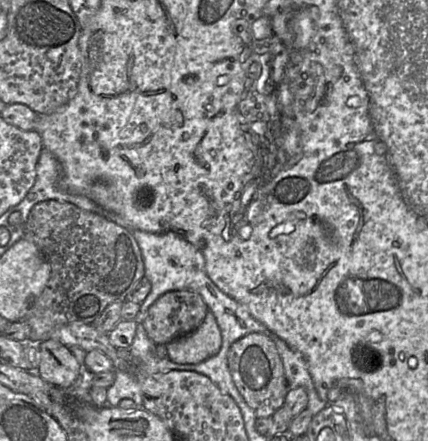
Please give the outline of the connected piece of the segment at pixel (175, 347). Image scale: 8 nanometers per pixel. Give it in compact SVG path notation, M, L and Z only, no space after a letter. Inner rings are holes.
M208 311L195 331L166 344L167 358L176 364L198 364L215 356L221 344L222 336L216 318Z

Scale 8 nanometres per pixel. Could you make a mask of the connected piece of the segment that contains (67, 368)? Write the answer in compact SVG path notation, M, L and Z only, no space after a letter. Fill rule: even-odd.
M53 339L39 342L38 347L40 363L35 372L53 386L69 388L81 371L75 356L68 347Z

